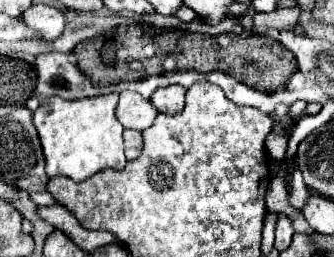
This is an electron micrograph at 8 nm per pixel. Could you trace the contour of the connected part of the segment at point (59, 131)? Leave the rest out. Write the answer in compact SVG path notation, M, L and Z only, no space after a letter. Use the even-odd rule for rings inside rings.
M118 93L62 99L48 97L34 111L34 127L40 135L40 143L46 159L48 177L66 175L72 181L86 181L102 169L122 169L126 165L122 147L122 125L114 115Z

